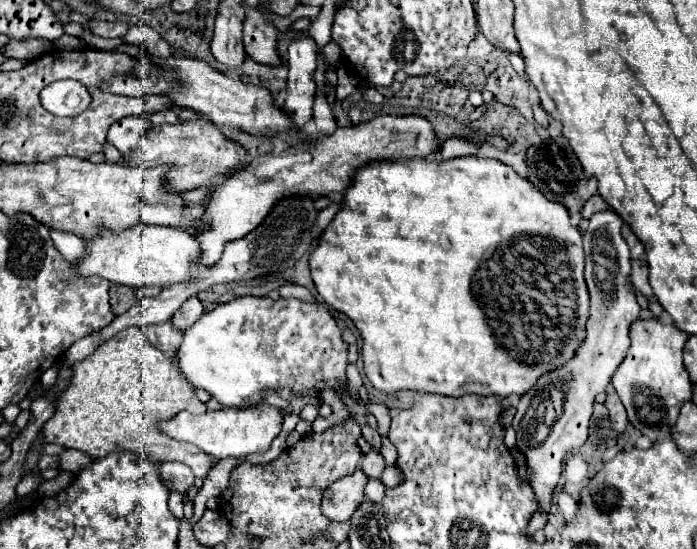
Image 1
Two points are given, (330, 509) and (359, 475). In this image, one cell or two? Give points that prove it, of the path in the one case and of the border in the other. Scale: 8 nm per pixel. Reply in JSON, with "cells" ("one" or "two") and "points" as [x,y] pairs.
{"cells":"one","points":[[331,510],[344,506]]}

